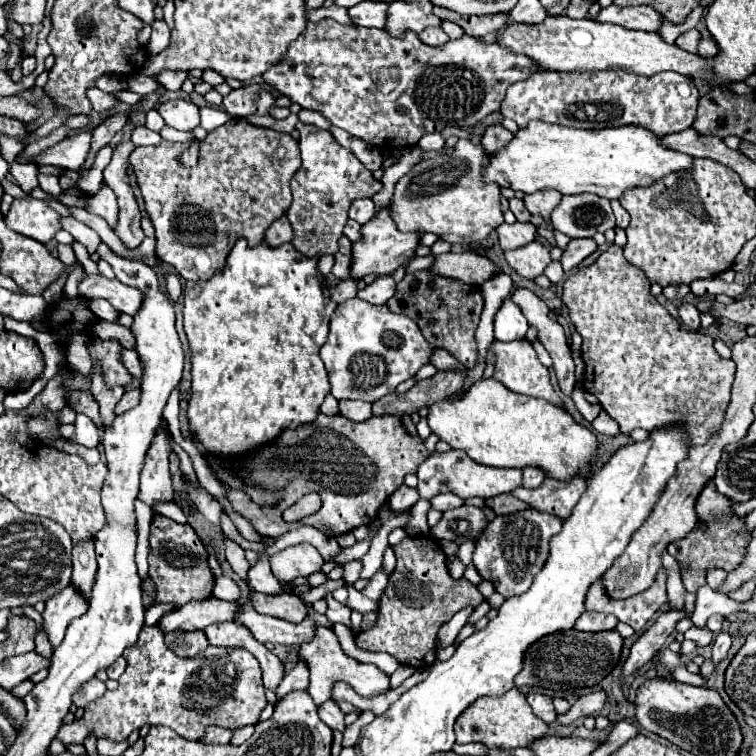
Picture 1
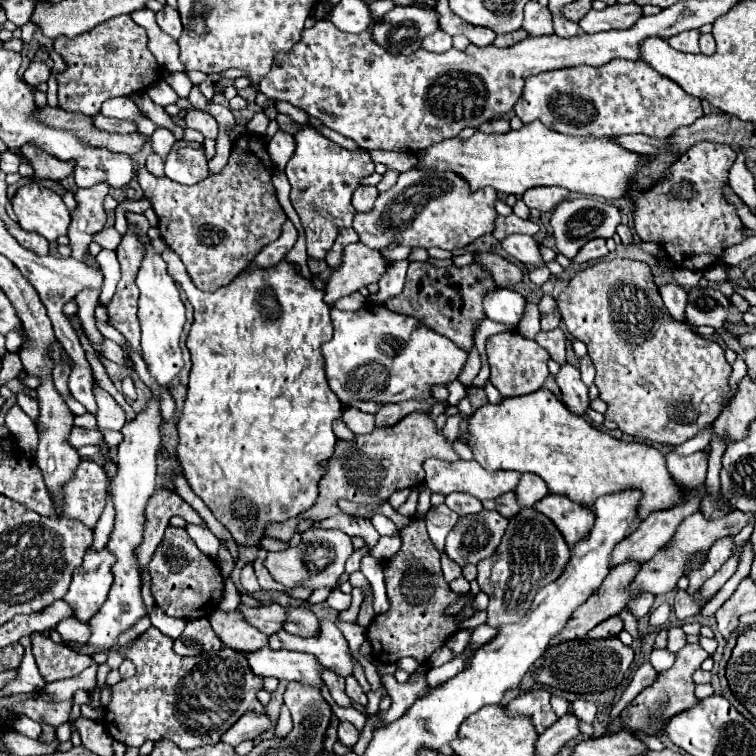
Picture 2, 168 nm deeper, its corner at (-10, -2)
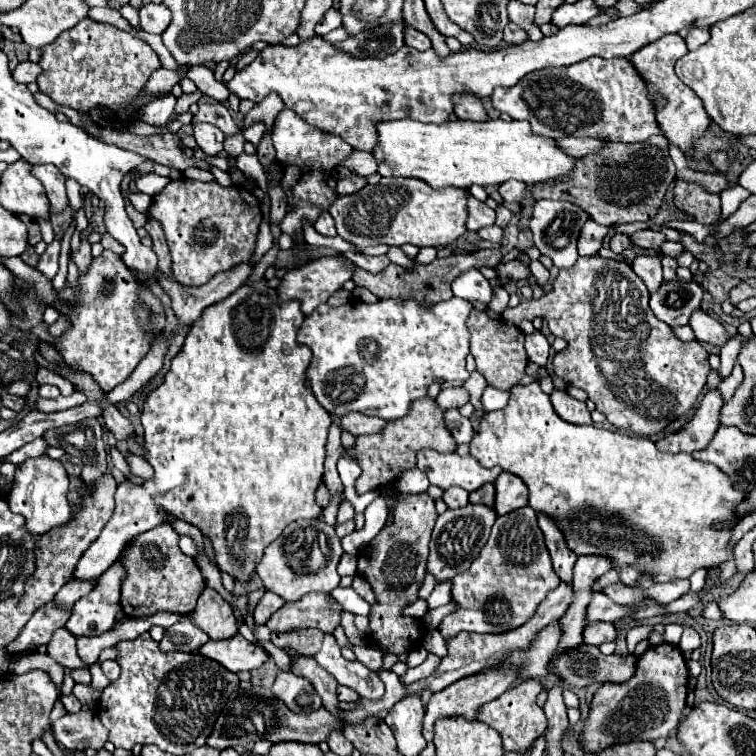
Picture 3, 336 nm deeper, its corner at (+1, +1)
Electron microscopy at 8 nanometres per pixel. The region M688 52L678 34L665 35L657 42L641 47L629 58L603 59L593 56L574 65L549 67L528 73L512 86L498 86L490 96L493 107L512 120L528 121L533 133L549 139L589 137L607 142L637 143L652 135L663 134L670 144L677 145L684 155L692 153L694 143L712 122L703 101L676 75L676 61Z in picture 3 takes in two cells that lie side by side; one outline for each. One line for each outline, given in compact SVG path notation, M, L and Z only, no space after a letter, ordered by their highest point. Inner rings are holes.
M670 34L663 36L657 42L641 47L629 57L633 68L637 70L645 83L648 98L652 101L662 134L670 144L677 145L684 155L692 153L694 143L701 138L712 122L703 101L676 75L676 61L684 57L687 52L687 44L683 37L678 34Z
M593 56L574 65L539 69L515 85L496 87L490 100L499 113L528 121L533 133L554 140L573 136L637 143L662 134L645 83L629 58Z

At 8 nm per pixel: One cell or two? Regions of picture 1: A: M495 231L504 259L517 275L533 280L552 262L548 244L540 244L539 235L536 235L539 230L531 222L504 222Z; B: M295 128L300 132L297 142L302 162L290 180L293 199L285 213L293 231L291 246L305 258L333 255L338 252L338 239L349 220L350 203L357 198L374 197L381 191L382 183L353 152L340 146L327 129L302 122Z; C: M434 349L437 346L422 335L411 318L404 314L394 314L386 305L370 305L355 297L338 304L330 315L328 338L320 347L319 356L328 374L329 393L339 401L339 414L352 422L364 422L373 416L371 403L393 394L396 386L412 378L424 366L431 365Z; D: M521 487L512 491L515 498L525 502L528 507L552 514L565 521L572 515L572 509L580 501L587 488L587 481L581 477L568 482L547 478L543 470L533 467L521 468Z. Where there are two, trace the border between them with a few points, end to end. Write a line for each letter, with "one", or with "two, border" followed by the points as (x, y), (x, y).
A: two, border (537, 239), (534, 238), (524, 245), (504, 251)
B: one
C: two, border (339, 401), (350, 399), (363, 400), (370, 403)
D: two, border (546, 477), (534, 489), (521, 487)

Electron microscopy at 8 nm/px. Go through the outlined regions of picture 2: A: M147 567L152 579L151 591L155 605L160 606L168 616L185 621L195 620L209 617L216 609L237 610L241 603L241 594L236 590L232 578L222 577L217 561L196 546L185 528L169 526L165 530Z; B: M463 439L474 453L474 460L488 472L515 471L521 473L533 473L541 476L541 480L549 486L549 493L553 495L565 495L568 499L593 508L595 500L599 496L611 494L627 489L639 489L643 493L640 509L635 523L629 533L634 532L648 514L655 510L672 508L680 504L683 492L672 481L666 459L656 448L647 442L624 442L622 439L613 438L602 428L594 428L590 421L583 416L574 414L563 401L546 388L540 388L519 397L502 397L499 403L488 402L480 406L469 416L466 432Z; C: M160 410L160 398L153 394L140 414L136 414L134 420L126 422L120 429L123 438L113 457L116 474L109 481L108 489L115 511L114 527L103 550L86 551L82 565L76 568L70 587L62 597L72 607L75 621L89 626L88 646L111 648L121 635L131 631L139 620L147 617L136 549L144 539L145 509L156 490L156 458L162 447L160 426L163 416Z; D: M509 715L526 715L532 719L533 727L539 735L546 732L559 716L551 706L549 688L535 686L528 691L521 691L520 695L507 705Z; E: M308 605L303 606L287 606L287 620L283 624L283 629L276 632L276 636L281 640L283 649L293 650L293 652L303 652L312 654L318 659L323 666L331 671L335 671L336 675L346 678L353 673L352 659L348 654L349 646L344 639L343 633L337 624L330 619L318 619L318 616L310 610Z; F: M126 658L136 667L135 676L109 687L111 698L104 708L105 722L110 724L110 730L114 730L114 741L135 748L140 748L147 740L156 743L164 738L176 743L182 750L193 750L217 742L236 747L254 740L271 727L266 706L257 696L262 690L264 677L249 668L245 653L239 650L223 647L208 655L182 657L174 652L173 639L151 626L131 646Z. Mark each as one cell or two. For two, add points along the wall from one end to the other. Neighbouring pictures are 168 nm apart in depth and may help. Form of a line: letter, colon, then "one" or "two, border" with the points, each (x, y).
A: two, border (223, 578), (224, 589), (219, 601), (219, 608)
B: one
C: two, border (106, 547), (114, 560), (110, 567), (112, 582), (102, 605), (87, 623)
D: one
E: two, border (319, 620), (316, 635), (305, 637), (282, 629)
F: two, border (266, 713), (252, 710), (246, 711), (220, 737), (221, 741)

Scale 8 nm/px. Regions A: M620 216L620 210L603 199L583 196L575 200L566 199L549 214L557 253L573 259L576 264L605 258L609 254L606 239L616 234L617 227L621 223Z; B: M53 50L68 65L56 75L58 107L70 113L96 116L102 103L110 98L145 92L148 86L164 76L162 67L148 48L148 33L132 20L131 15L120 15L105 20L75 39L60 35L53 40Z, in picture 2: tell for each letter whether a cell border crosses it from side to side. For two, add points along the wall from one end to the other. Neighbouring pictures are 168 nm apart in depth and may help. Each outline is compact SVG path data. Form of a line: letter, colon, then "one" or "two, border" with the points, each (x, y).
A: two, border (605, 239), (603, 237), (595, 237), (588, 241), (572, 258)
B: one

